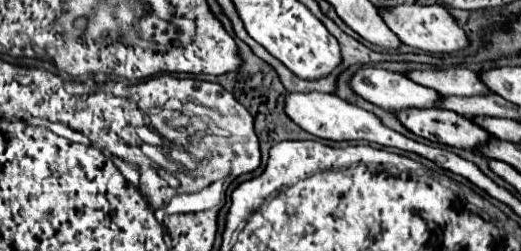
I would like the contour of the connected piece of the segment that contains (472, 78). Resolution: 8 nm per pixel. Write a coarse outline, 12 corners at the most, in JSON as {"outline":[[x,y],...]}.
{"outline":[[415,70],[411,80],[443,96],[493,94],[477,72]]}

